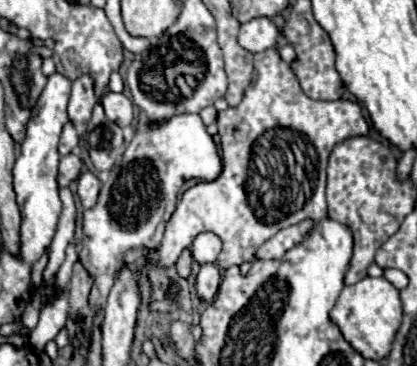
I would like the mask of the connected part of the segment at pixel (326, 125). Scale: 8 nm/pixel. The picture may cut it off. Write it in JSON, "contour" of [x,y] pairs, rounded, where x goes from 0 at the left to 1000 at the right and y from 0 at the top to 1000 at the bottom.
{"contour":[[[667,126],[609,148],[609,213],[614,219],[600,230],[600,240],[580,268],[585,290],[576,279],[561,295],[523,306],[518,339],[532,388],[532,475],[508,497],[475,497],[456,508],[436,530],[417,585],[408,590],[408,607],[398,612],[393,650],[379,683],[360,683],[350,716],[365,716],[379,732],[412,732],[432,689],[441,678],[456,678],[460,656],[480,634],[513,634],[532,656],[523,727],[552,732],[561,721],[580,721],[609,705],[614,683],[667,628],[715,612],[719,601],[734,596],[777,601],[787,590],[777,530],[787,426],[811,388],[825,388],[849,372],[878,372],[887,355],[863,284],[825,268],[796,279],[739,268],[724,251],[695,175],[686,175],[671,158]]]}

